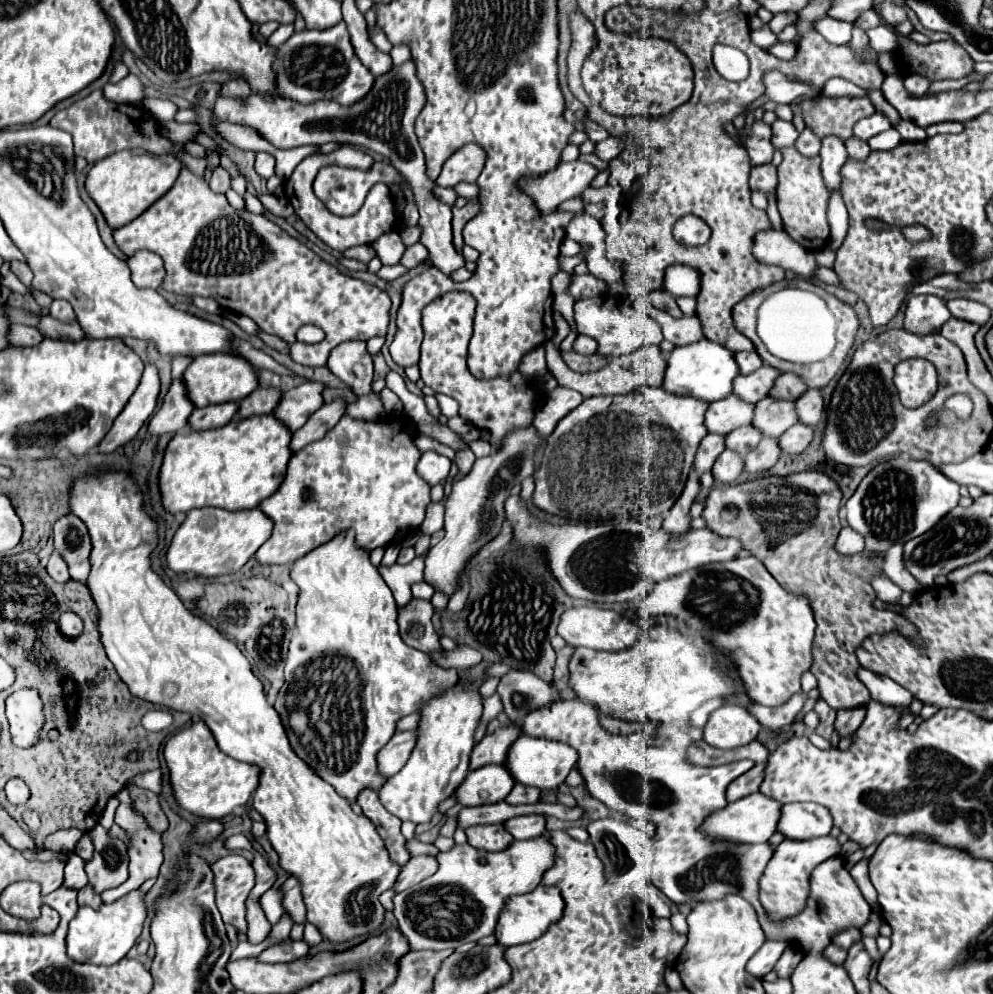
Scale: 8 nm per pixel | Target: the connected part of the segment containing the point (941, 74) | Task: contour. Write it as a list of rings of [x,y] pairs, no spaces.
[[[896,32],[898,48],[896,58],[900,72],[904,74],[920,74],[930,82],[934,80],[960,80],[964,76],[974,74],[974,60],[956,44],[952,38],[932,44],[916,44],[908,36]]]

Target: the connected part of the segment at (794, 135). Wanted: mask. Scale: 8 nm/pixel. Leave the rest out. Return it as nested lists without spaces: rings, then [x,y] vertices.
[[[776,120],[772,124],[772,144],[774,148],[786,148],[786,146],[794,146],[798,140],[798,130],[794,128],[792,122],[784,122],[784,120]]]

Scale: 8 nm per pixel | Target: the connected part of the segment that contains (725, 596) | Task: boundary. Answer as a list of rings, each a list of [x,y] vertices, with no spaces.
[[[756,556],[740,560],[706,564],[702,568],[684,572],[680,576],[660,582],[652,598],[646,600],[646,610],[656,614],[674,614],[688,628],[694,628],[700,636],[708,638],[714,646],[724,648],[738,666],[738,676],[744,682],[746,694],[762,706],[780,706],[792,694],[800,692],[800,676],[810,670],[812,664],[812,638],[814,638],[814,616],[812,608],[802,596],[790,596],[774,578],[766,572],[764,564]]]

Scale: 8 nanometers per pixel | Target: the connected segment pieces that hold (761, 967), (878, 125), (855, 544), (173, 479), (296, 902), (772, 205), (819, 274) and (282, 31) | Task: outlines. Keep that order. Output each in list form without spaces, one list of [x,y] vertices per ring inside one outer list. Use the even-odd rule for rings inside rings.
[[[766,940],[764,946],[748,960],[746,970],[748,970],[752,976],[762,978],[764,974],[768,974],[768,972],[774,968],[774,964],[778,962],[778,958],[782,956],[782,952],[786,950],[788,944],[790,944],[790,942],[786,942],[786,940]]]
[[[874,112],[872,116],[868,118],[862,118],[856,126],[854,126],[854,136],[858,136],[860,140],[868,140],[884,130],[888,130],[892,124],[890,120],[882,114],[882,112]]]
[[[846,526],[846,528],[842,528],[842,532],[836,540],[836,550],[840,554],[858,554],[864,550],[864,536],[860,536],[850,526]]]
[[[272,414],[266,416],[252,416],[248,420],[232,420],[222,428],[204,430],[204,432],[178,432],[172,436],[164,450],[162,466],[158,472],[158,488],[160,488],[160,502],[166,512],[190,512],[196,508],[224,508],[230,512],[250,510],[256,508],[264,498],[272,496],[282,478],[286,474],[286,464],[292,456],[290,444],[290,430],[280,424]]]
[[[288,878],[284,884],[282,884],[282,892],[284,892],[284,906],[286,906],[286,912],[292,914],[294,922],[306,922],[306,908],[304,908],[304,900],[300,896],[300,886],[296,884],[296,880]]]
[[[768,194],[767,214],[774,229],[781,228],[781,217],[777,209],[775,194]]]
[[[816,268],[816,276],[814,276],[814,280],[818,280],[818,282],[824,282],[824,284],[840,284],[838,282],[838,276],[834,274],[834,270],[832,268]]]
[[[282,24],[280,25],[280,28],[268,38],[268,44],[272,44],[272,46],[280,46],[280,44],[284,44],[292,34],[294,34],[294,25]]]

